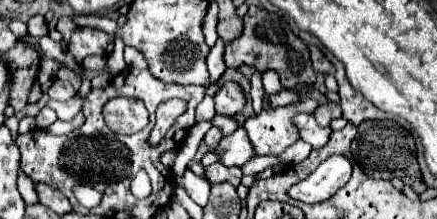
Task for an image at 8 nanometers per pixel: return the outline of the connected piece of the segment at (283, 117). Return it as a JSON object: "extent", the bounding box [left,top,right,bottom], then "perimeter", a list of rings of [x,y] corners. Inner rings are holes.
{"extent":[243,98,317,156],"perimeter":[[[307,98],[299,104],[285,106],[285,108],[273,108],[273,110],[261,110],[259,114],[253,114],[245,120],[243,128],[249,134],[249,142],[253,144],[255,156],[267,156],[267,154],[281,154],[285,148],[289,148],[297,136],[297,128],[293,128],[293,116],[297,112],[311,114],[317,108],[317,100]]]}

